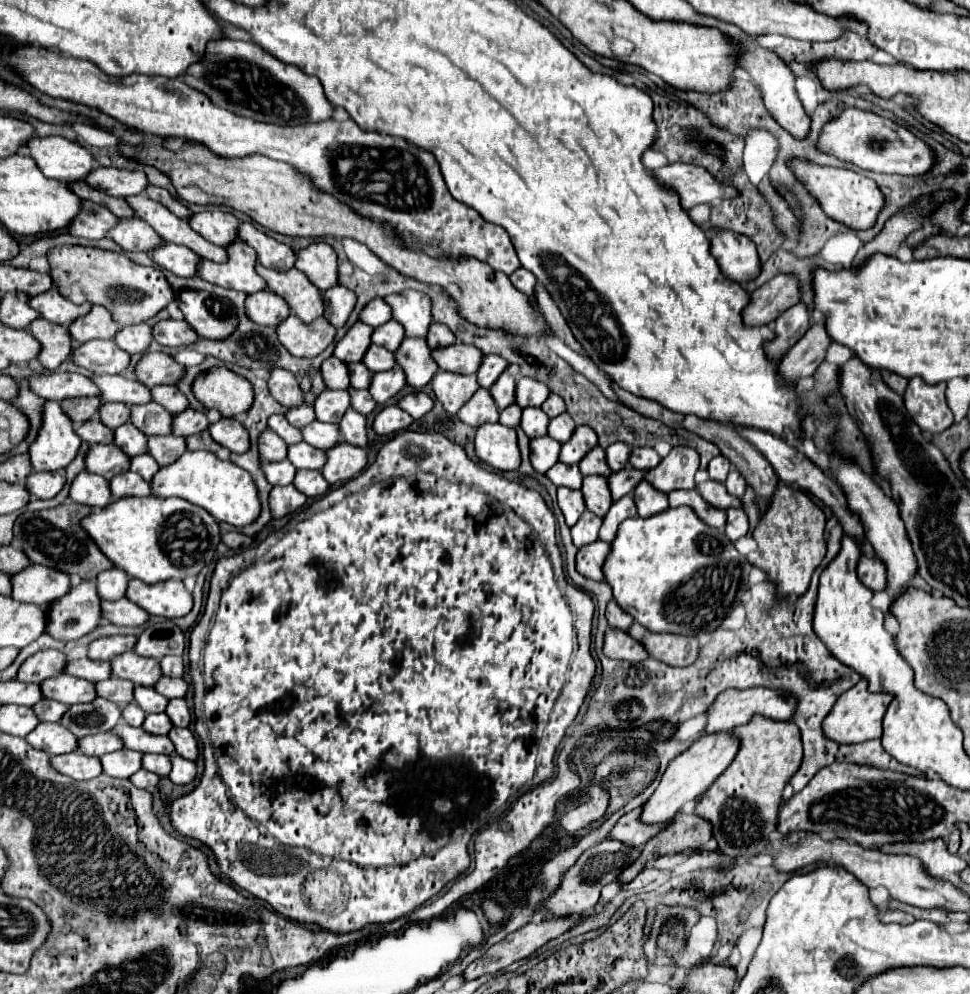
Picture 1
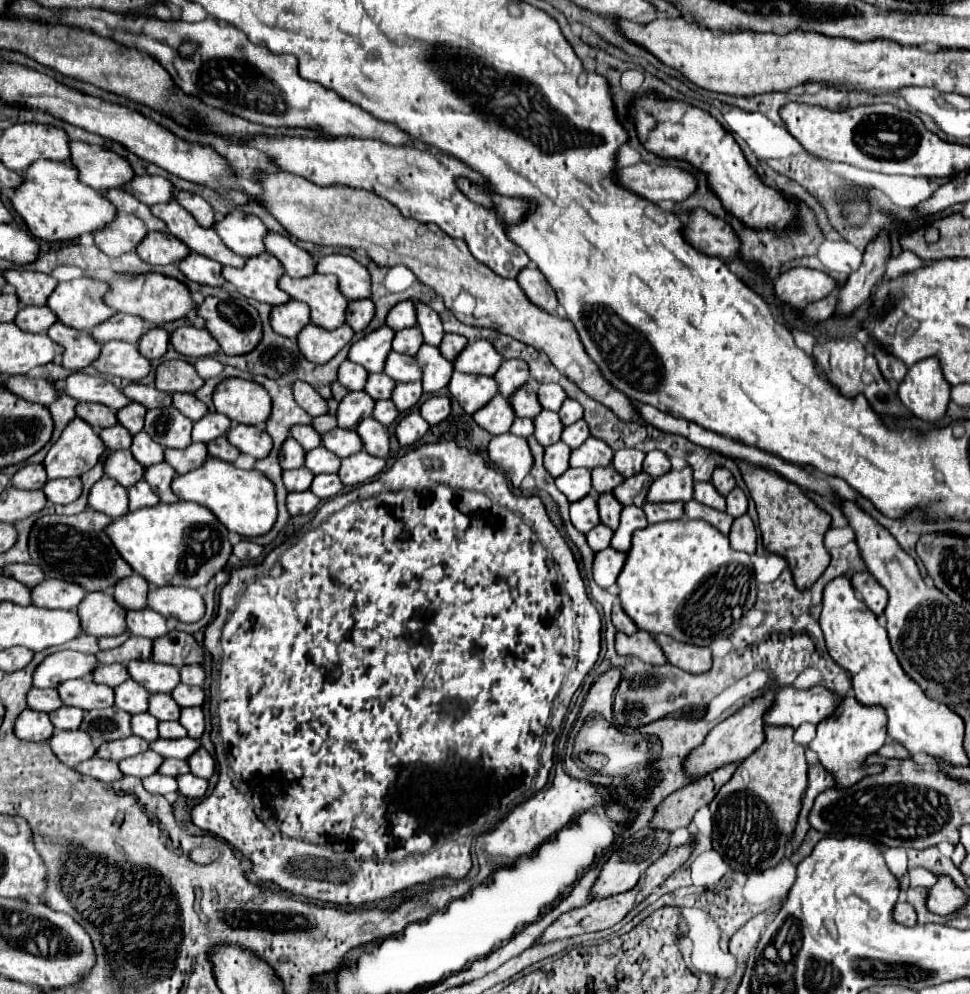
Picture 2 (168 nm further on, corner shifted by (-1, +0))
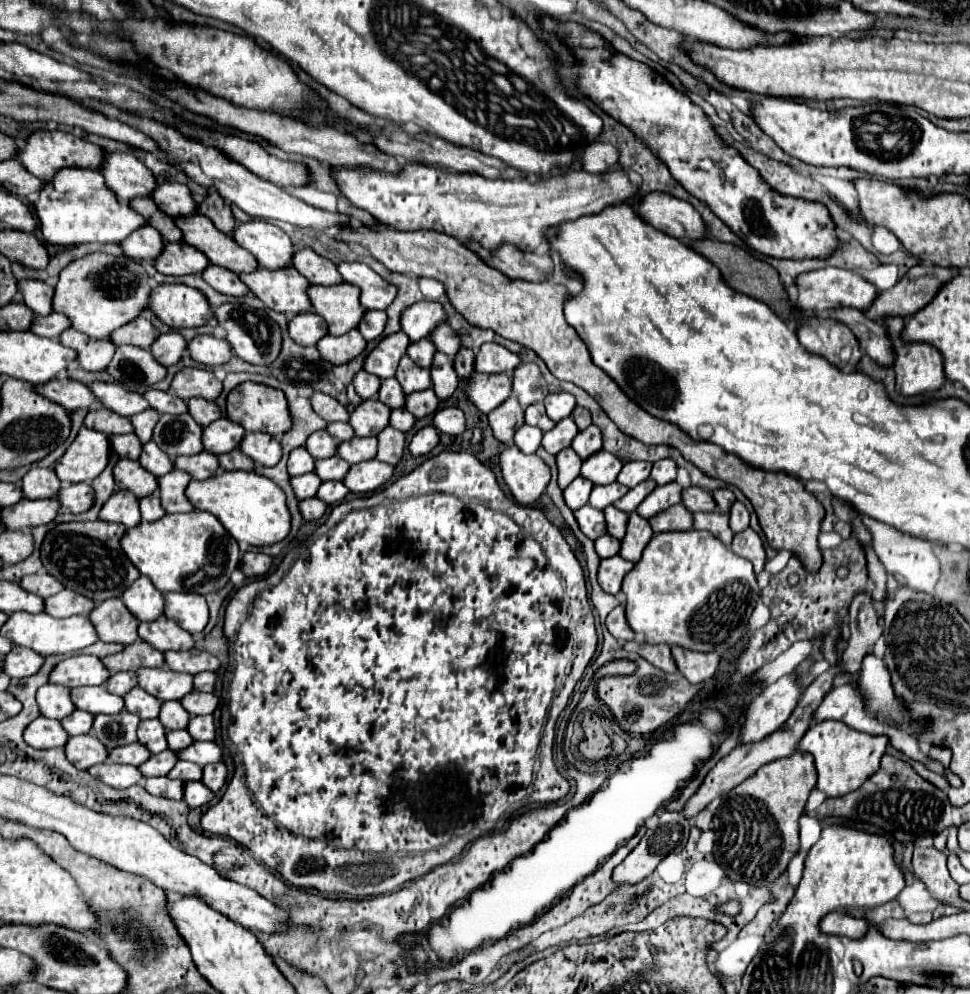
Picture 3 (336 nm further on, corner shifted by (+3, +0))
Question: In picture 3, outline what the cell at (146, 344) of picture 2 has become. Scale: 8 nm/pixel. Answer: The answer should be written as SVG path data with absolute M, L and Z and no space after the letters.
M177 331L159 335L159 337L155 339L155 343L151 345L151 353L153 353L155 359L157 359L161 365L165 365L165 367L179 363L179 359L183 357L185 349L187 349L187 341L185 341L183 335L177 333Z

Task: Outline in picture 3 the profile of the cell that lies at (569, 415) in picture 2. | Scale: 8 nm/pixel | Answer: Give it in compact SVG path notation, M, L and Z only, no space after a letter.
M575 407L575 411L573 411L573 421L577 423L577 427L579 427L581 431L593 423L593 421L591 421L591 413L589 413L585 407Z

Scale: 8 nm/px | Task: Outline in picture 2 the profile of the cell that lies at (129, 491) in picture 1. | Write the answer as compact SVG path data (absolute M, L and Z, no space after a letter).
M143 479L139 483L135 483L133 487L129 487L127 493L129 493L129 509L131 511L135 511L139 507L151 507L151 505L159 503L159 497L151 491L149 483L143 481Z

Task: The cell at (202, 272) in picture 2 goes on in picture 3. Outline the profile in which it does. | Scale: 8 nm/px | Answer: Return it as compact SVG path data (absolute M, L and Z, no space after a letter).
M211 265L207 267L203 273L203 279L219 293L223 295L231 295L231 297L245 297L249 293L249 289L245 287L245 283L239 279L239 275L235 275L233 271L227 271L223 267Z

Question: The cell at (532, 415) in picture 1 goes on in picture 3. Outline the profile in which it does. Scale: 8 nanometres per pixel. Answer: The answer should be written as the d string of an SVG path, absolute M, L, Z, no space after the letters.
M571 417L559 421L555 425L555 429L547 431L543 435L543 447L551 453L551 455L557 455L559 451L563 451L565 447L571 445L571 441L575 439L575 435L579 433L579 429L575 427L575 421Z

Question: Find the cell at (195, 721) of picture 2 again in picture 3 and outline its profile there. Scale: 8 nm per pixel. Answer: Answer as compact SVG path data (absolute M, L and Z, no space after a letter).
M213 715L193 717L187 729L189 729L189 733L195 741L213 741L215 739L215 719L213 719Z

